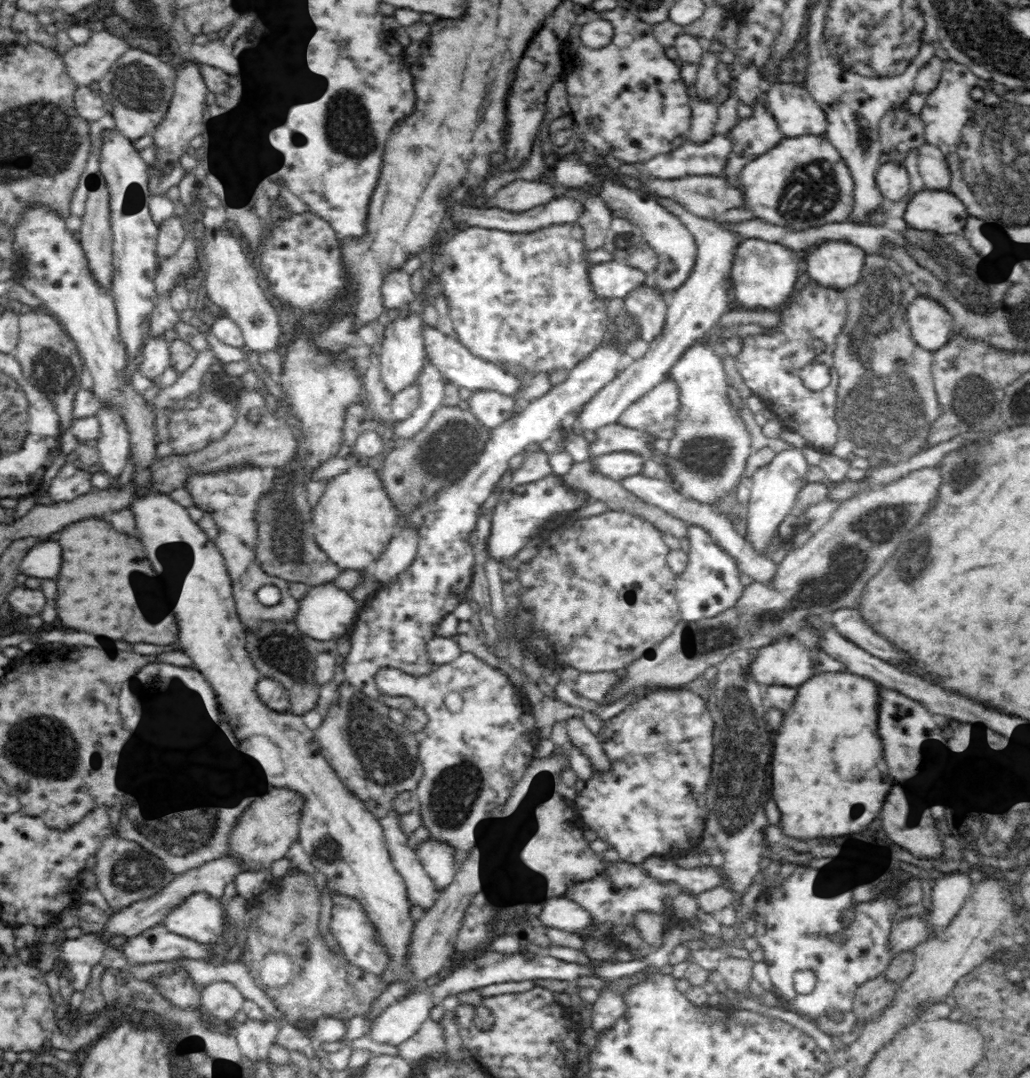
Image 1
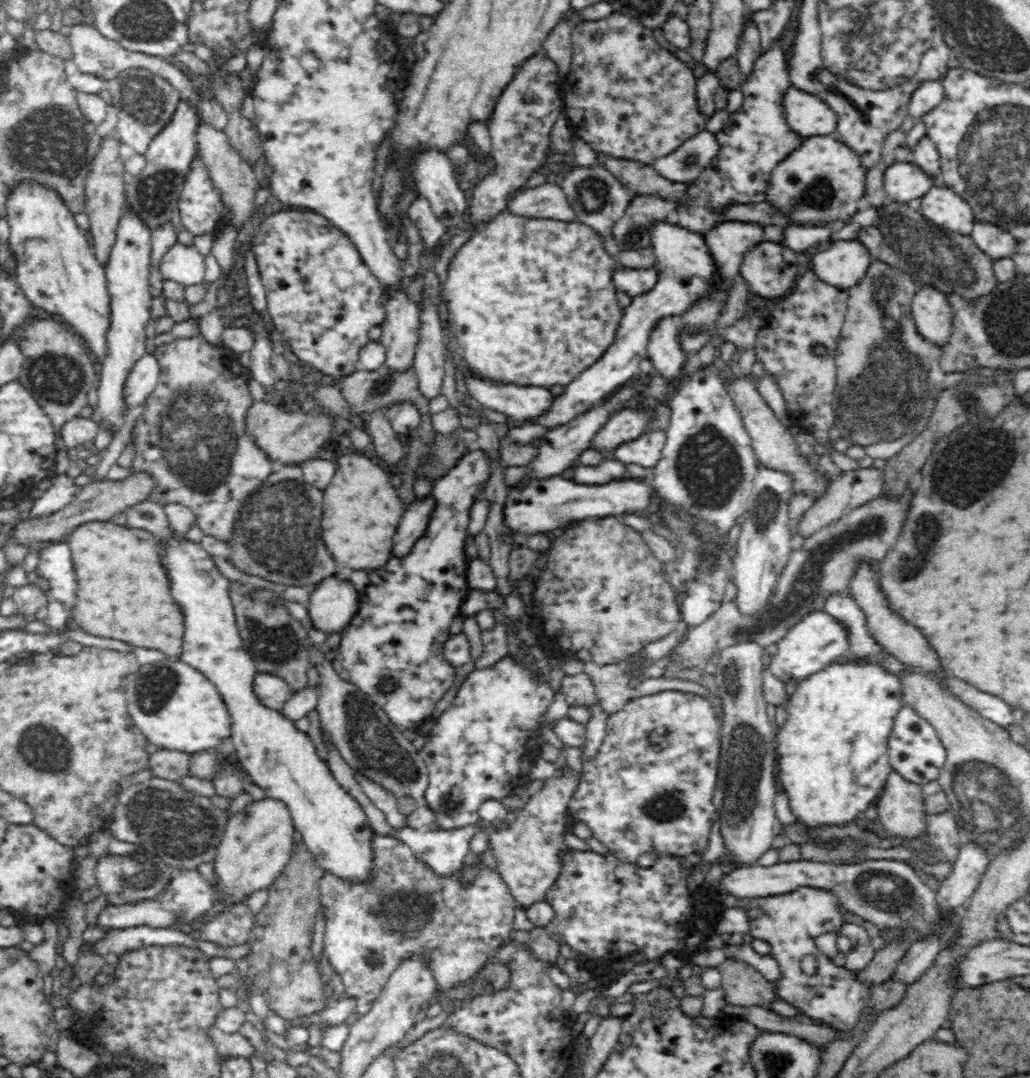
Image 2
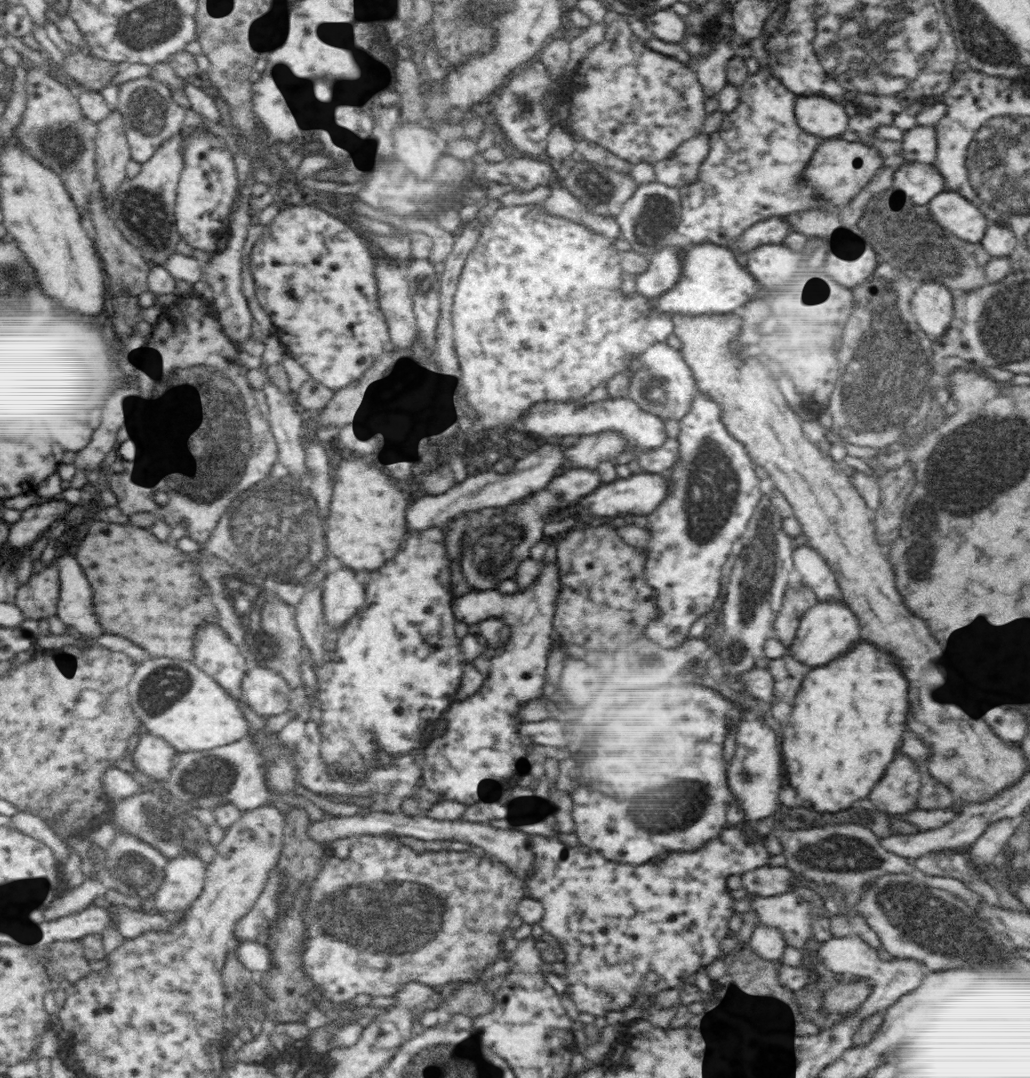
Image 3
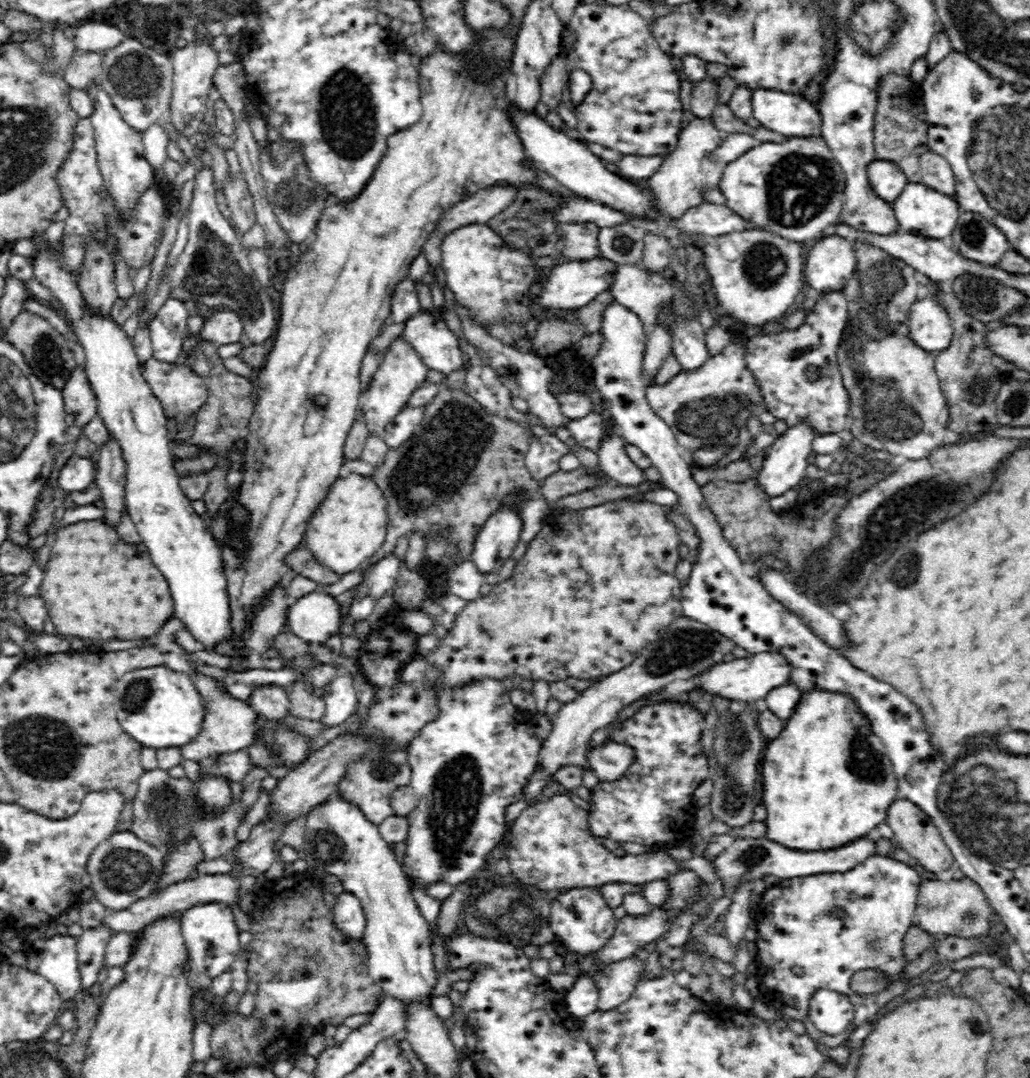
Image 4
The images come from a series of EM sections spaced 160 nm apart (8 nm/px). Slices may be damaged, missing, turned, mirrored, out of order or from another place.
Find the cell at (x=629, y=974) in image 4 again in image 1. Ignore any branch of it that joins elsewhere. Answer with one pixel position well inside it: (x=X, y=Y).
(x=610, y=1007)

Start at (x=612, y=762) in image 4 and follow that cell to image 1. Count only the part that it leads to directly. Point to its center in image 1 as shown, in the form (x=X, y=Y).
(x=587, y=742)

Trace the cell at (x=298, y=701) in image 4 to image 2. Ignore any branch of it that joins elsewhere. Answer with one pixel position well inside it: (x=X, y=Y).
(x=279, y=645)

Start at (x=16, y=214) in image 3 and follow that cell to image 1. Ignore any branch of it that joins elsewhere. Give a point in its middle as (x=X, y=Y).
(x=50, y=262)

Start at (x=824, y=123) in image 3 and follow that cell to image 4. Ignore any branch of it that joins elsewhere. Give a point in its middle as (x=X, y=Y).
(x=791, y=116)

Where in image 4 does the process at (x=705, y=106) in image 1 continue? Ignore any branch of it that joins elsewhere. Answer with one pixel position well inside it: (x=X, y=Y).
(x=689, y=176)

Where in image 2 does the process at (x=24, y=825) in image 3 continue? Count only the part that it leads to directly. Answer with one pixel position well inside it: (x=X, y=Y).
(x=14, y=810)

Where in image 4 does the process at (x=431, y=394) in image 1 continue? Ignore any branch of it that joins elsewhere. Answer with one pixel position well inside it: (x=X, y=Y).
(x=403, y=427)

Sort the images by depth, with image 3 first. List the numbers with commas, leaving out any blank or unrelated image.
3, 2, 1, 4

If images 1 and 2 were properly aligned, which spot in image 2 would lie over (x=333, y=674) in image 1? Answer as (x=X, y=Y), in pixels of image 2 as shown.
(x=333, y=674)

